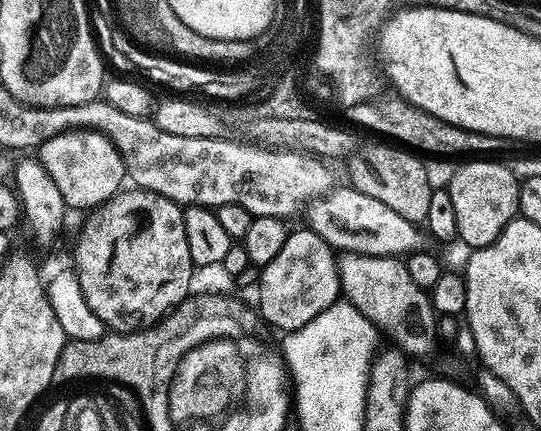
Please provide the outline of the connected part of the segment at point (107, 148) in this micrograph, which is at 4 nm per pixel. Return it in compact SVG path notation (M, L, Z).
M65 131L36 149L36 158L52 177L67 208L98 209L123 190L126 166L112 141L99 131Z

